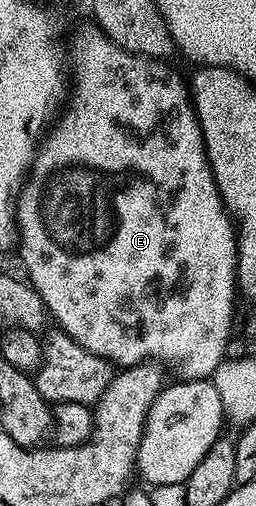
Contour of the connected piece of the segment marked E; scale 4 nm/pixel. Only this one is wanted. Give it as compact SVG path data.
M89 25L80 27L75 32L74 39L71 42L69 39L68 70L72 75L72 85L68 90L68 101L65 103L61 113L57 115L52 129L41 139L40 145L34 155L34 163L30 165L30 172L26 175L26 181L23 182L21 190L16 195L16 230L20 235L22 262L26 265L27 272L30 273L28 275L28 281L33 286L34 291L42 298L49 317L53 321L54 318L58 321L55 323L57 323L64 333L72 336L72 340L76 340L76 344L88 348L88 352L92 352L96 356L108 360L115 367L125 368L127 366L139 366L141 362L156 362L166 368L175 366L178 369L177 377L182 380L188 378L210 378L216 372L218 365L226 361L228 357L228 351L226 349L230 346L230 333L234 330L234 298L236 299L236 287L238 285L238 235L236 233L235 223L232 221L232 215L222 203L222 197L216 188L216 180L210 171L210 161L206 158L206 149L204 148L202 133L200 132L200 124L194 111L194 104L190 101L190 87L187 79L185 77L181 78L169 66L171 64L169 61L160 58L143 58L140 54L128 52L124 48L117 46L103 30L98 29L97 25Z

